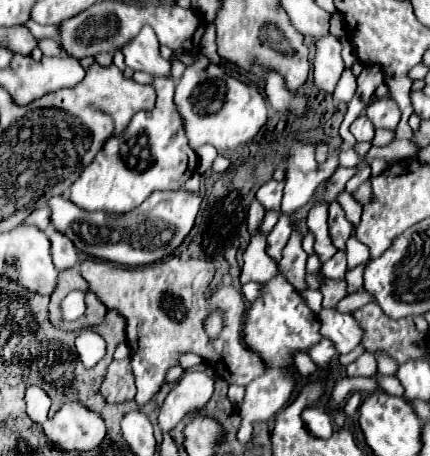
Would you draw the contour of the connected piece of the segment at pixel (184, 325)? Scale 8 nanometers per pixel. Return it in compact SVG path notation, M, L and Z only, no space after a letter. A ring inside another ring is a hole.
M169 257L147 267L127 269L99 259L85 259L81 263L81 275L89 283L89 291L95 293L107 309L119 311L127 321L131 367L137 381L137 405L145 405L159 391L165 371L177 363L181 351L191 351L203 357L205 363L229 385L235 383L245 387L265 371L263 361L255 353L251 355L241 339L243 295L235 287L224 286L205 299L205 291L211 285L209 261L181 261L177 257ZM213 309L223 311L223 329L215 339L211 339L205 331L205 319L213 313Z

